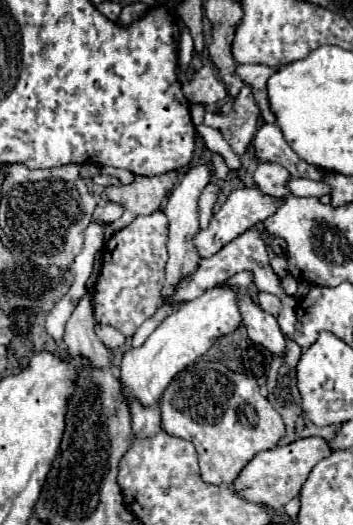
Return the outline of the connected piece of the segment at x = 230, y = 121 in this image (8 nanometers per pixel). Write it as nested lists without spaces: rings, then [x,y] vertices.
[[[243,85],[229,113],[219,115],[206,112],[203,124],[221,131],[231,149],[237,155],[241,155],[257,131],[257,121],[259,121],[259,107],[255,95],[251,91],[251,85]]]

